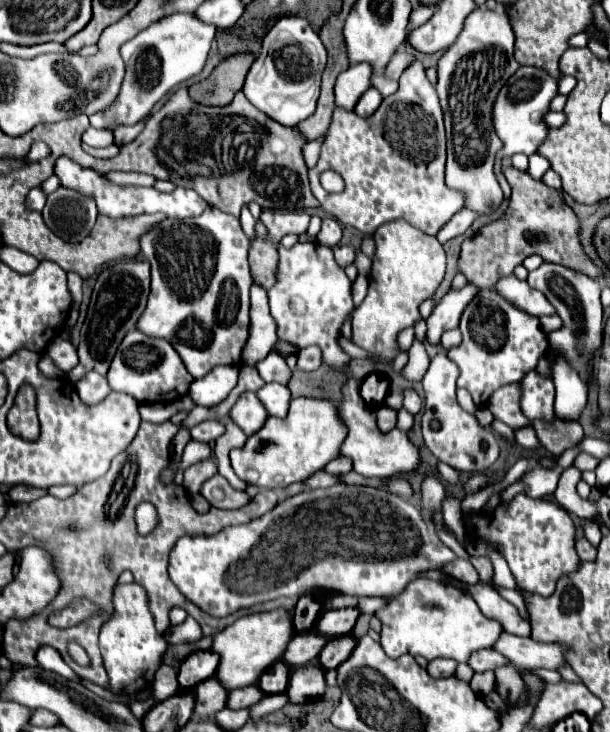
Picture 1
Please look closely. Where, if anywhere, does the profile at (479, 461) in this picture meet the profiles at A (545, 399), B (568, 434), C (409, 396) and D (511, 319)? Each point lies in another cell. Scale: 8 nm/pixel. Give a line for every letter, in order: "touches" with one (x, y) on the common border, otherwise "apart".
A: apart
B: apart
C: touches (423, 401)
D: touches (457, 368)

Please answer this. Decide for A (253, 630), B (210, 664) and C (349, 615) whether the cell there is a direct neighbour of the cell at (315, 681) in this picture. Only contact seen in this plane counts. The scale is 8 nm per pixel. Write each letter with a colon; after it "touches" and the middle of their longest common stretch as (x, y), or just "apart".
A: apart
B: apart
C: apart

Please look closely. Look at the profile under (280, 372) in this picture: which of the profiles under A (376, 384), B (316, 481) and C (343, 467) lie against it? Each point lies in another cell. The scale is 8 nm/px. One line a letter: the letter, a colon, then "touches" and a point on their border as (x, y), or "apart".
A: apart
B: apart
C: apart

